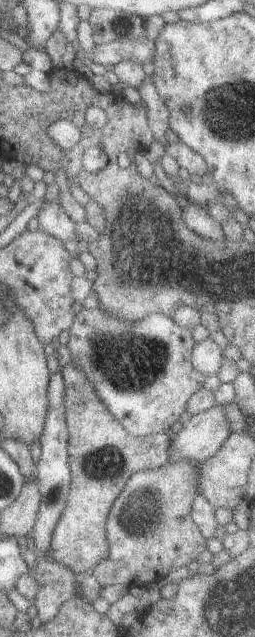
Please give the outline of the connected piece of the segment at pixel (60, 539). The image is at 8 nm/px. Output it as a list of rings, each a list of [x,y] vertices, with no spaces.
[[[70,360],[60,367],[61,379],[65,386],[63,395],[64,420],[68,432],[66,440],[66,453],[68,456],[68,468],[70,470],[69,490],[67,500],[63,506],[63,512],[55,523],[51,535],[51,546],[47,552],[48,558],[63,564],[73,573],[90,571],[96,564],[107,558],[108,544],[105,536],[105,514],[115,500],[115,496],[121,492],[123,484],[134,472],[159,468],[169,462],[169,439],[171,434],[163,431],[148,434],[146,437],[131,437],[126,430],[115,420],[109,411],[95,394],[91,382],[83,376],[83,370]]]

